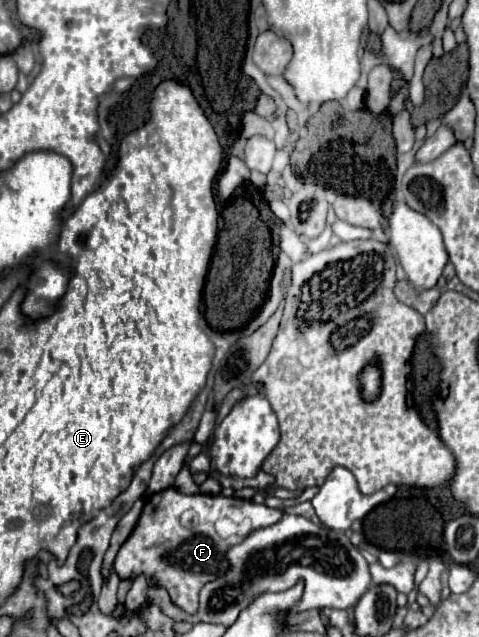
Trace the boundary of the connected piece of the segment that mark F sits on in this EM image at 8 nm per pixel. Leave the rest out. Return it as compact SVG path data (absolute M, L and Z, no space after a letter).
M169 487L145 501L135 529L115 557L115 573L119 575L119 579L137 579L143 573L151 583L167 589L171 601L177 607L195 615L199 605L199 591L205 583L215 581L217 577L223 577L227 573L229 561L225 559L225 553L233 545L241 543L241 537L221 539L217 535L215 521L221 517L249 517L255 529L263 529L277 523L281 519L281 511L253 503L249 499L205 493L185 495L175 487Z

